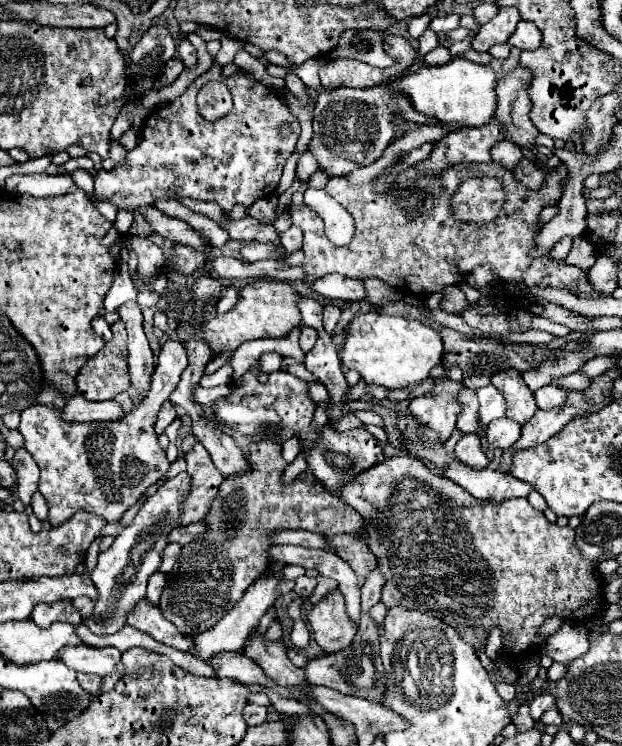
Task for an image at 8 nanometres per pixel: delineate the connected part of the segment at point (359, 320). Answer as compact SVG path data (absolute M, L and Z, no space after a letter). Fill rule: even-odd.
M369 312L357 314L349 326L341 350L345 370L357 370L365 382L383 386L387 390L407 388L425 380L437 364L441 364L443 340L441 334L417 320L395 318L389 314Z

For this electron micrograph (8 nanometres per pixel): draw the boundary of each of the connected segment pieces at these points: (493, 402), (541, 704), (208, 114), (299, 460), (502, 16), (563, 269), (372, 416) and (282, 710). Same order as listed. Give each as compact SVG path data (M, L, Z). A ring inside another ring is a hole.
M493 384L479 388L477 396L479 396L479 404L481 404L481 410L479 410L481 424L487 426L491 420L505 416L505 398Z
M539 694L539 696L535 696L531 702L529 702L529 708L531 708L531 716L535 718L535 720L539 720L541 718L541 714L545 712L545 710L549 710L549 708L553 708L555 706L555 696L545 696L545 694Z
M211 81L198 92L197 104L199 112L207 120L217 120L217 118L223 118L231 110L233 100L231 100L231 93L224 83Z
M301 452L289 466L287 466L287 470L285 470L285 474L283 474L283 478L285 478L285 482L287 484L291 484L297 476L301 476L303 472L307 472L307 464L305 464L305 452Z
M503 8L497 12L493 20L489 20L477 36L473 38L473 50L477 52L487 52L495 44L505 44L507 38L513 34L517 22L519 22L519 12L515 8Z
M465 164L449 168L441 180L423 178L419 184L427 190L423 214L415 220L409 220L405 214L405 198L393 200L387 194L375 194L375 182L367 182L361 186L349 184L343 176L329 178L325 192L333 196L355 220L355 236L347 246L333 246L325 232L323 220L313 212L307 204L291 206L289 214L295 226L303 230L303 252L305 252L305 270L309 276L327 276L327 274L343 274L347 278L367 280L379 278L399 292L407 292L413 296L429 296L433 292L441 292L441 288L449 284L459 284L471 270L479 264L489 264L497 278L507 286L515 282L523 282L529 288L567 288L579 298L597 298L591 284L585 280L585 272L575 266L567 266L565 262L549 260L549 256L531 258L529 250L533 248L533 238L539 232L537 216L547 206L547 202L557 204L563 196L563 184L567 178L567 168L559 164L553 168L545 180L545 188L533 192L515 180L511 170L503 170L501 166L489 164ZM469 178L499 178L505 188L505 204L497 216L497 220L485 224L465 224L453 216L451 196L457 190L457 184L463 184Z
M357 410L357 412L353 412L363 424L377 424L377 426L381 426L383 424L383 420L381 420L381 416L379 414L375 414L375 412L371 412L371 410Z
M242 684L247 686L252 693L265 693L268 696L273 708L275 708L275 710L280 714L316 716L313 712L311 712L308 706L305 706L294 699L288 700L267 688L259 686L258 684Z

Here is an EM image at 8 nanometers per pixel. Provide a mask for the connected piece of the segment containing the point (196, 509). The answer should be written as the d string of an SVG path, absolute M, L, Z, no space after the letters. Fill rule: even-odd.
M195 442L193 448L185 454L185 462L187 474L191 478L191 488L189 496L185 498L185 504L181 504L179 526L203 520L223 480L215 464L209 460L209 452L199 442Z

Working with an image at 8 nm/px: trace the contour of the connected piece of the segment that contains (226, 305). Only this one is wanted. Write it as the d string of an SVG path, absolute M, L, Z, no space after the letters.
M233 286L223 287L221 293L222 293L221 294L222 298L219 300L219 302L216 305L217 312L219 312L219 314L223 314L231 310L231 308L233 308L238 299L238 293L236 292Z

